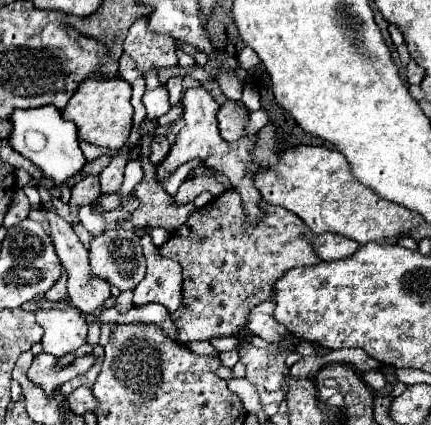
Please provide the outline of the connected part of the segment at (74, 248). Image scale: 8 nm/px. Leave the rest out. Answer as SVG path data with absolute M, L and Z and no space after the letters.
M38 188L40 192L40 198L44 202L44 212L46 212L46 218L50 222L50 230L52 230L52 240L54 240L54 246L56 246L56 254L62 262L62 266L68 270L68 298L70 302L80 308L82 312L86 314L94 314L96 310L104 310L106 308L106 300L112 296L110 292L110 286L104 282L104 280L98 280L98 278L90 278L90 264L88 264L88 250L84 248L84 244L80 242L80 238L76 236L76 232L72 230L72 224L66 222L64 218L60 218L54 208L48 204L48 190L46 188Z

